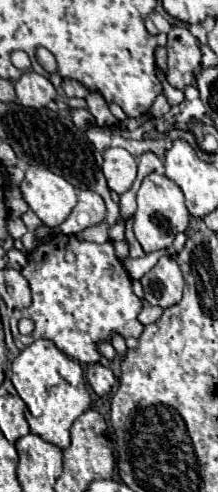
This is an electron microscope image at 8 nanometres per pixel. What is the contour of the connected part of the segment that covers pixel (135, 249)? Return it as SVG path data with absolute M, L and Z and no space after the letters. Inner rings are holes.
M132 217L126 221L126 241L130 245L130 257L144 257L146 253L142 251L142 245L136 241L134 231L132 231Z

